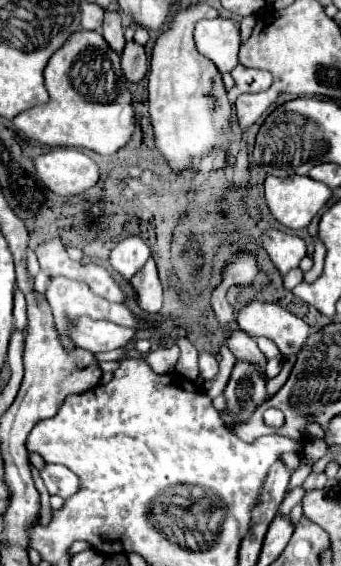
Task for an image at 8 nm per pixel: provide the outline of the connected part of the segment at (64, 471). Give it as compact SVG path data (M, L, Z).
M47 464L43 470L41 470L41 478L45 480L47 484L47 490L51 496L61 496L61 498L71 498L75 492L79 492L81 488L81 482L79 482L79 476L75 472L71 472L69 468L65 466L59 466L59 464Z

